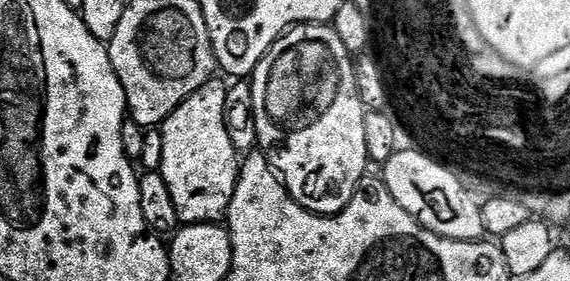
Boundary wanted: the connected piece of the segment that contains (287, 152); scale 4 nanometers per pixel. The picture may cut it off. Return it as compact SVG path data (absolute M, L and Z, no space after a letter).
M326 23L296 25L292 29L287 29L278 38L278 42L266 52L264 59L260 59L260 63L253 71L249 87L254 100L254 126L258 136L257 148L268 159L274 172L285 181L286 190L290 193L292 200L297 205L303 205L309 213L321 213L323 217L332 217L341 213L344 207L348 207L348 203L354 197L354 190L362 184L368 173L366 170L366 165L368 166L368 143L364 143L364 123L368 110L362 102L362 96L356 83L354 57L348 51L348 47L344 47L344 43L340 43L340 35L336 35L334 28Z

